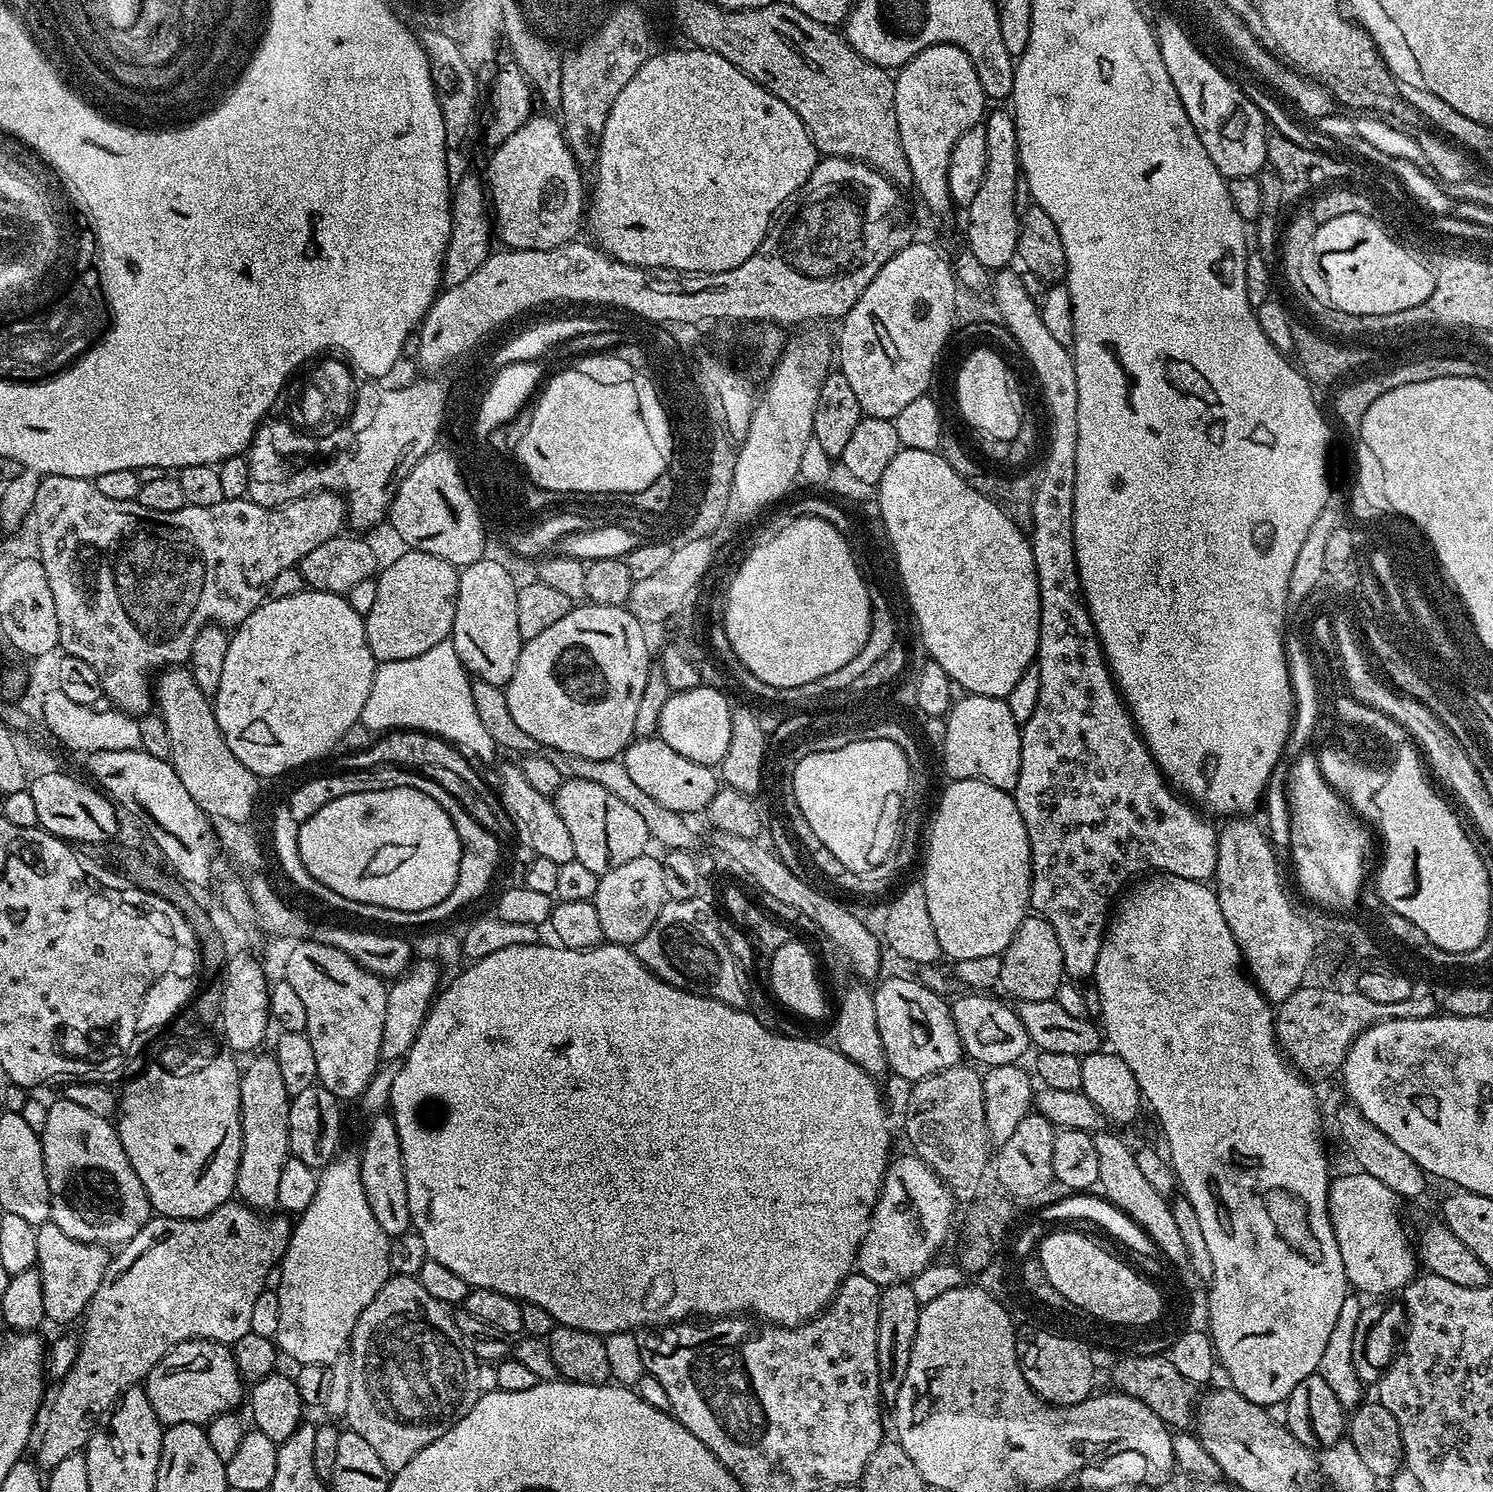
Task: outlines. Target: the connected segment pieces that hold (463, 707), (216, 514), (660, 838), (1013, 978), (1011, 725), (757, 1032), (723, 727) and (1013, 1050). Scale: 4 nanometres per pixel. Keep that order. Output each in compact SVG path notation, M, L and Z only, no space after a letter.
M451 639L430 646L426 654L414 658L383 661L374 674L370 698L366 698L366 706L362 706L360 723L373 734L389 730L426 732L484 760L492 760L498 755L494 738L490 738L474 708L470 673L458 658L458 650L454 650Z
M44 476L38 486L38 494L34 494L30 520L31 523L36 523L36 544L40 547L38 558L46 570L46 579L50 581L50 594L54 594L54 610L58 618L60 635L59 647L64 648L63 651L69 656L82 658L82 662L86 662L90 670L94 670L94 674L98 676L103 699L107 700L113 709L139 718L151 713L154 708L154 692L150 687L150 681L169 666L187 665L188 655L194 646L194 638L198 638L198 634L207 624L221 626L241 624L259 604L264 603L268 596L268 583L280 571L297 567L300 560L306 558L306 554L310 554L310 550L322 546L322 542L330 542L330 538L341 535L343 528L340 527L346 524L346 500L344 496L335 492L319 491L291 500L280 508L258 506L254 501L245 498L224 499L214 506L187 505L182 510L174 510L174 514L154 514L154 510L146 510L146 506L136 503L135 500L115 501L106 498L91 479L82 476Z
M547 749L547 758L554 762L554 767L558 774L562 774L569 780L585 780L586 782L598 782L598 786L603 786L605 790L610 790L610 794L622 798L626 806L631 806L636 813L646 822L649 837L661 844L664 850L692 850L695 849L696 836L692 833L692 828L687 824L685 817L681 813L661 806L659 802L654 802L650 794L645 794L636 783L634 778L630 778L630 770L626 770L623 759L617 758L578 758L578 754L566 754L562 750Z
M1025 916L1010 946L1006 946L1002 954L999 987L1004 987L1013 996L1013 1001L1042 1002L1053 999L1058 986L1065 983L1065 980L1062 946L1058 946L1058 934L1054 934L1054 926L1050 926L1050 922L1046 922L1041 916Z
M966 695L964 699L953 703L952 708L945 719L945 744L943 746L943 775L953 780L981 780L982 782L990 782L990 786L998 786L998 790L1003 792L1015 793L1018 786L1018 770L1020 769L1020 730L1021 725L1016 723L1014 714L1010 714L1010 706L1007 699L998 696L973 696Z
M552 942L506 946L502 950L494 950L494 954L486 954L486 958L472 960L469 965L448 989L445 987L433 1000L432 1011L425 1018L422 1030L418 1030L414 1046L410 1046L408 1055L403 1057L404 1065L394 1077L388 1095L388 1104L396 1127L401 1130L412 1128L410 1171L406 1178L406 1192L410 1202L412 1228L420 1235L420 1240L428 1251L425 1252L427 1259L442 1262L442 1266L446 1266L446 1270L452 1271L453 1274L458 1274L458 1278L462 1278L462 1282L466 1282L469 1289L485 1288L506 1292L515 1300L542 1306L546 1314L556 1317L557 1325L593 1332L595 1336L601 1338L615 1332L644 1330L649 1326L667 1326L673 1322L687 1321L689 1318L728 1318L733 1314L761 1316L756 1318L769 1325L795 1328L797 1324L806 1324L816 1319L836 1299L836 1292L840 1289L842 1281L853 1275L856 1251L860 1249L860 1243L868 1229L876 1199L880 1197L884 1171L888 1169L890 1163L888 1151L892 1148L892 1132L888 1129L888 1116L880 1105L877 1081L872 1076L841 1054L831 1043L819 1044L816 1040L803 1040L800 1036L783 1036L780 1032L771 1032L758 1017L751 1016L744 1008L731 1008L717 1000L683 992L662 982L662 978L655 976L636 957L635 951L629 950L623 944L605 942L597 948L586 950L561 948Z
M701 686L685 692L673 692L666 702L666 706L662 706L662 718L658 729L659 739L664 740L666 746L678 750L678 754L682 754L682 758L690 758L690 762L698 762L709 766L719 765L730 746L732 710L733 705L731 703L728 704L727 698L716 688Z
M992 994L968 995L972 996L960 996L950 1004L954 1026L964 1048L964 1056L969 1061L977 1060L972 1062L977 1065L984 1064L983 1066L988 1068L1023 1061L1024 1051L1029 1051L1030 1041L1026 1034L1026 1026L1022 1026L1015 1007L1011 1003L1008 1005L995 1000Z

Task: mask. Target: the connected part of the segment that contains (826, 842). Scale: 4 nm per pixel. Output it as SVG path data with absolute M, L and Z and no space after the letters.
M875 738L869 743L852 742L836 750L810 754L791 771L794 798L806 822L810 822L810 830L818 834L822 846L826 846L826 850L830 850L830 854L834 854L849 873L860 874L868 868L868 864L876 864L876 860L892 848L892 836L896 836L896 832L892 832L890 826L896 824L900 788L904 788L904 760L900 760L900 752L896 752L892 744L879 744Z

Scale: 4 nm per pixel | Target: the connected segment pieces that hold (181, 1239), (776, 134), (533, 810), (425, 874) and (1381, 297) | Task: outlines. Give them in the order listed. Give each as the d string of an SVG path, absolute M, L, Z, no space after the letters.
M243 1202L223 1204L210 1214L193 1220L156 1214L117 1251L120 1252L117 1256L115 1253L109 1259L106 1274L98 1290L94 1290L82 1317L84 1333L78 1336L74 1366L59 1381L52 1405L51 1400L47 1405L38 1432L40 1445L34 1457L37 1468L50 1470L58 1466L58 1462L70 1458L70 1454L83 1452L93 1432L116 1407L124 1391L147 1381L150 1370L154 1370L154 1366L158 1366L162 1357L178 1346L178 1342L213 1340L230 1346L238 1342L242 1334L253 1331L256 1303L264 1292L268 1275L271 1272L273 1275L278 1262L284 1258L294 1227L287 1215L270 1215L274 1214L265 1214Z
M687 47L672 48L669 52L657 51L649 56L642 70L638 70L638 74L626 82L622 94L614 98L614 106L602 130L600 147L596 149L596 185L593 188L591 185L590 199L586 204L586 228L592 231L591 239L595 247L623 264L633 264L639 268L673 268L683 272L734 270L734 266L742 266L742 262L746 262L746 258L758 250L782 205L791 200L808 181L816 169L818 153L802 118L798 118L798 114L794 114L794 110L790 110L782 98L770 94L758 82L738 70L738 66L726 62L726 58L707 52L705 48Z
M519 763L501 766L498 795L514 822L516 836L524 839L533 848L531 851L535 855L550 858L550 862L559 865L576 858L574 838L570 838L570 830L566 830L566 822L562 822L562 814L558 814L555 803L549 797L538 794L538 790L526 782Z
M378 788L334 798L303 821L298 850L310 875L347 900L393 910L438 906L454 890L460 865L460 839L454 822L422 790Z
M1345 214L1324 224L1324 232L1315 234L1318 263L1324 264L1326 287L1332 288L1333 308L1344 309L1348 314L1393 314L1424 303L1435 288L1435 278L1430 270L1403 249L1375 223L1358 214Z

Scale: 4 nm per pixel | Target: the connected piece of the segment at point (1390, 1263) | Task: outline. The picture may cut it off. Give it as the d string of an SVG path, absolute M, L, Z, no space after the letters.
M1352 1170L1349 1176L1340 1176L1337 1180L1335 1177L1329 1183L1328 1216L1332 1219L1332 1229L1336 1235L1338 1250L1342 1254L1346 1278L1357 1293L1369 1292L1372 1296L1380 1296L1383 1292L1399 1293L1417 1275L1418 1256L1414 1251L1413 1241L1412 1244L1408 1241L1408 1232L1404 1229L1403 1218L1400 1217L1400 1205L1401 1198L1389 1187L1359 1170Z

